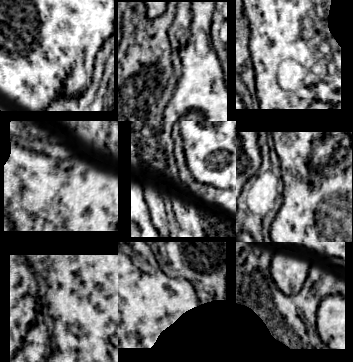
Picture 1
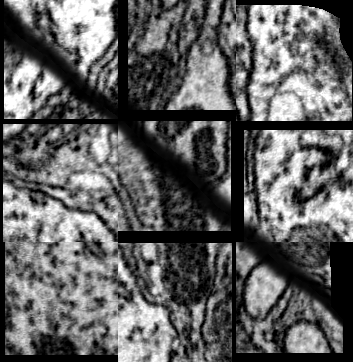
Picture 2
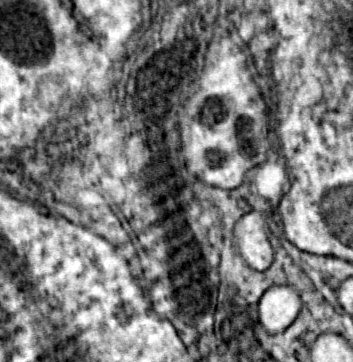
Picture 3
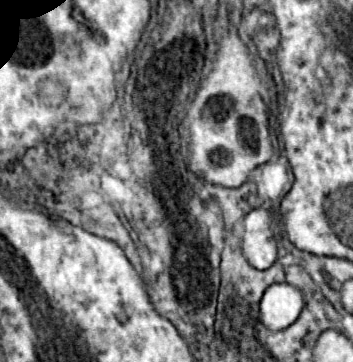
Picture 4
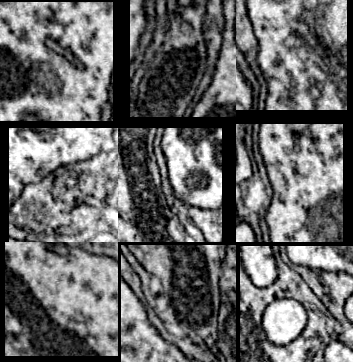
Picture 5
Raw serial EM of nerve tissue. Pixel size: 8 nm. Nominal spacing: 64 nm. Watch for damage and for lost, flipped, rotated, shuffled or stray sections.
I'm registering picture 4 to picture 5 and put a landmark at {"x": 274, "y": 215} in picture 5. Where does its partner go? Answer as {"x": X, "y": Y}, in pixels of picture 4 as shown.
{"x": 294, "y": 200}

